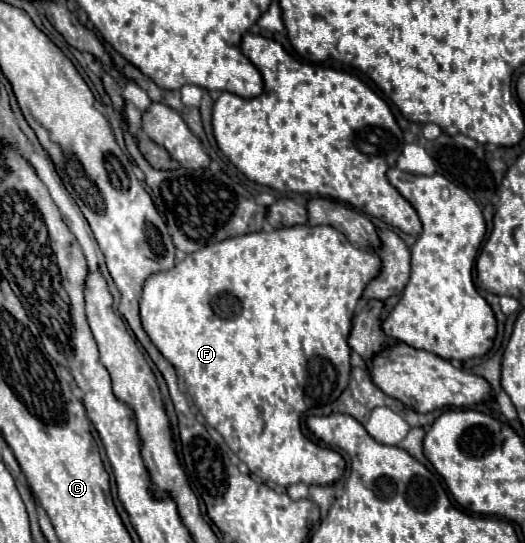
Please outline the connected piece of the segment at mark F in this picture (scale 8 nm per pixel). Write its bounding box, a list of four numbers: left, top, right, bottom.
[139,224,381,486]

